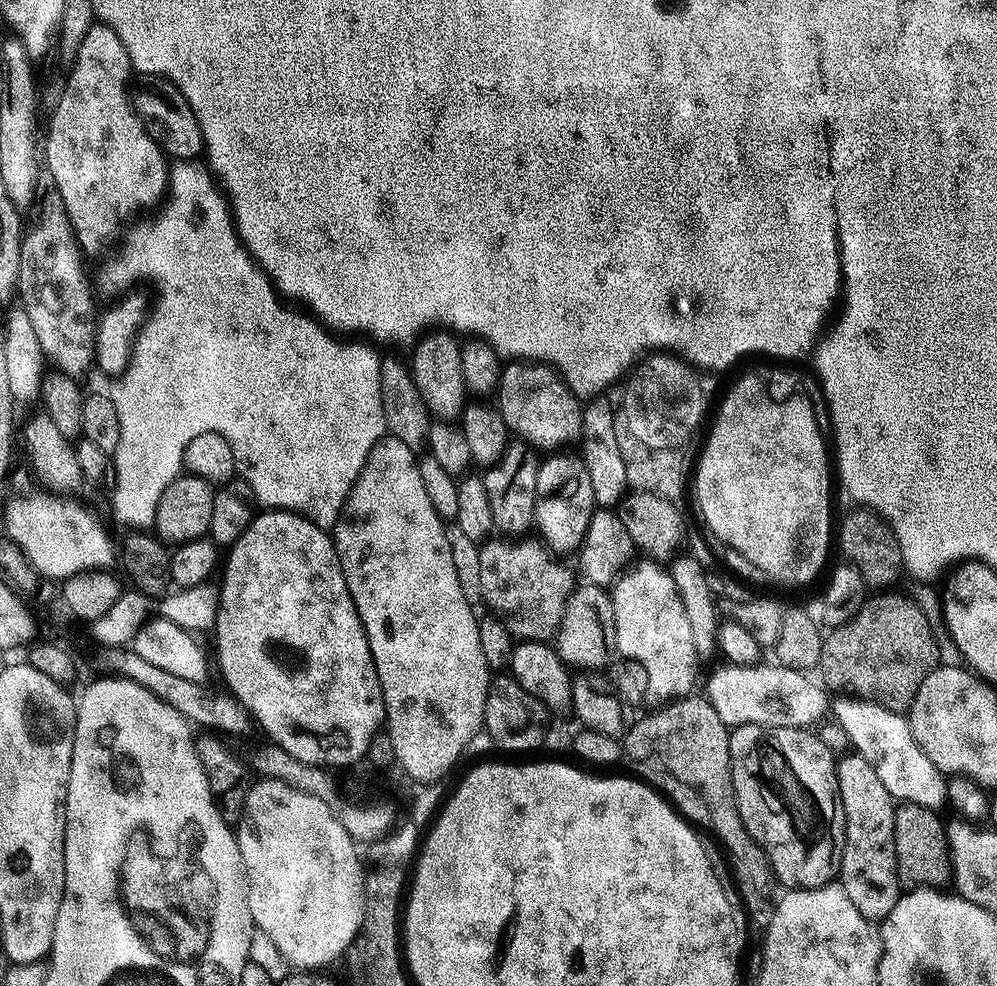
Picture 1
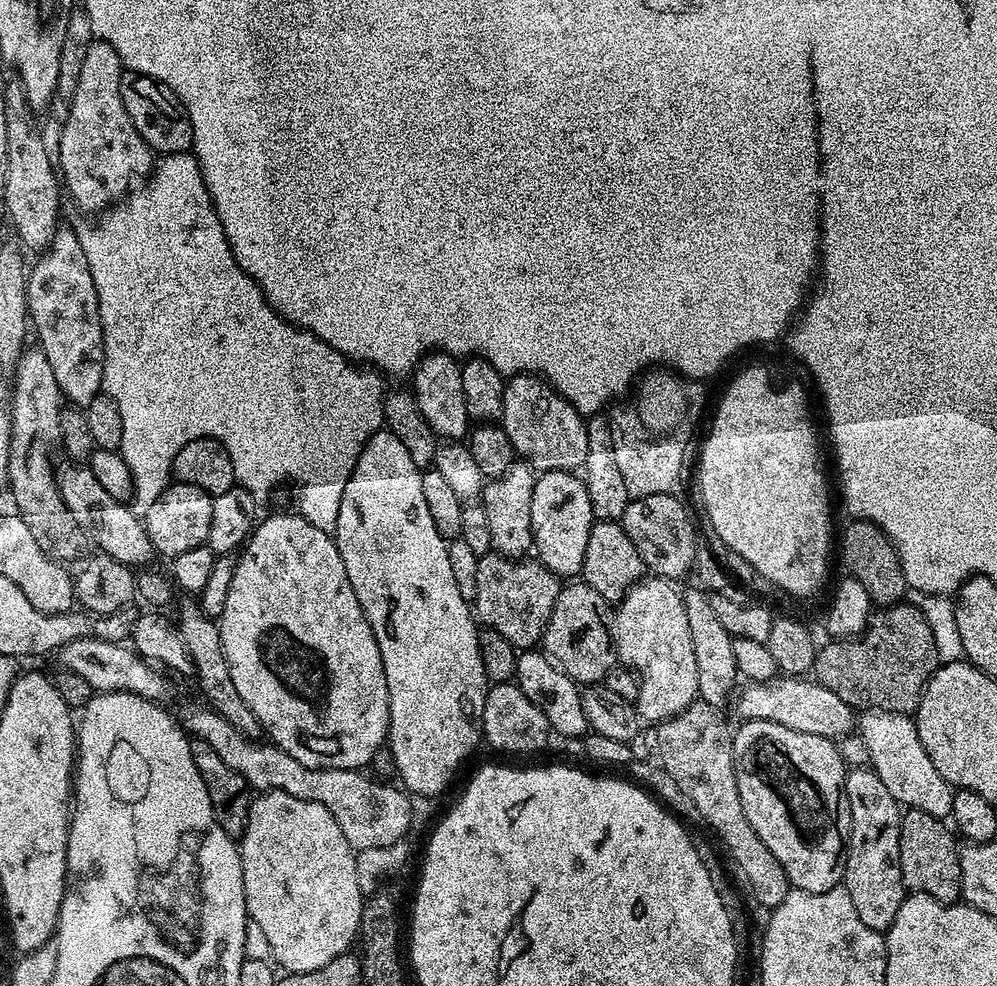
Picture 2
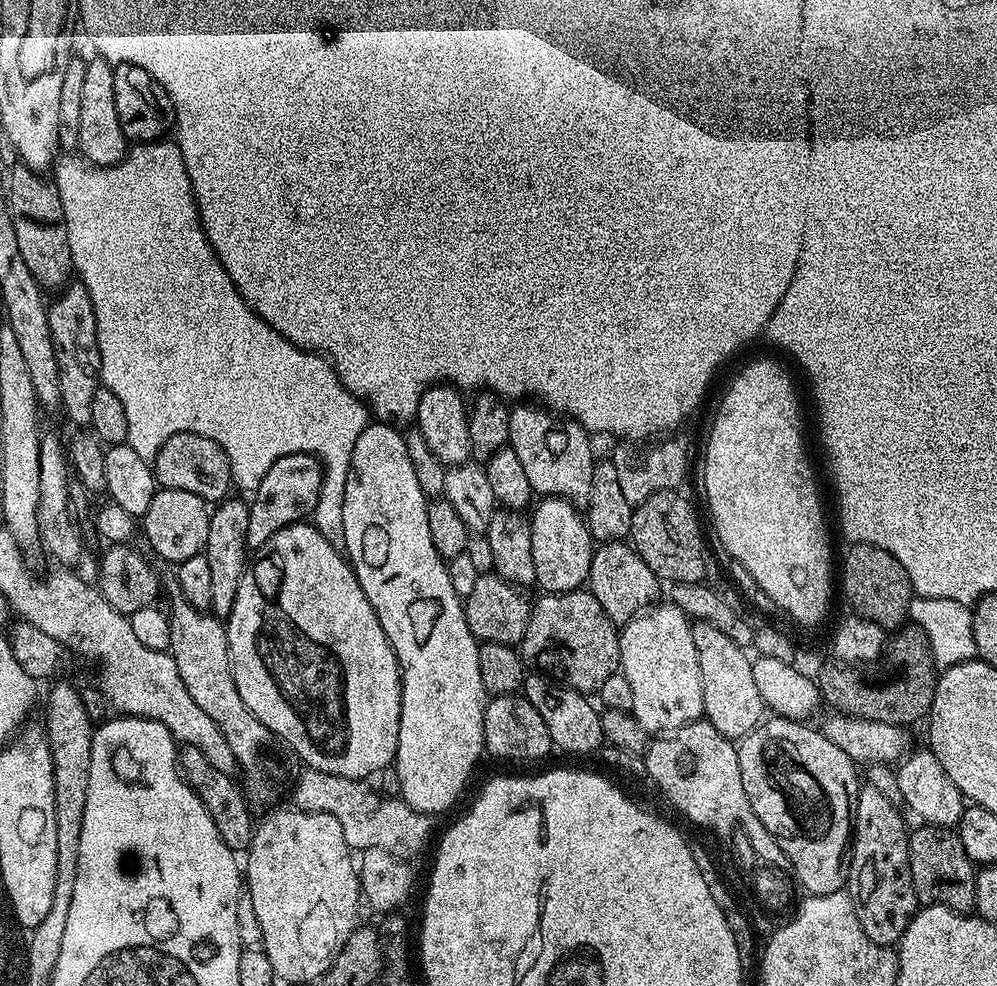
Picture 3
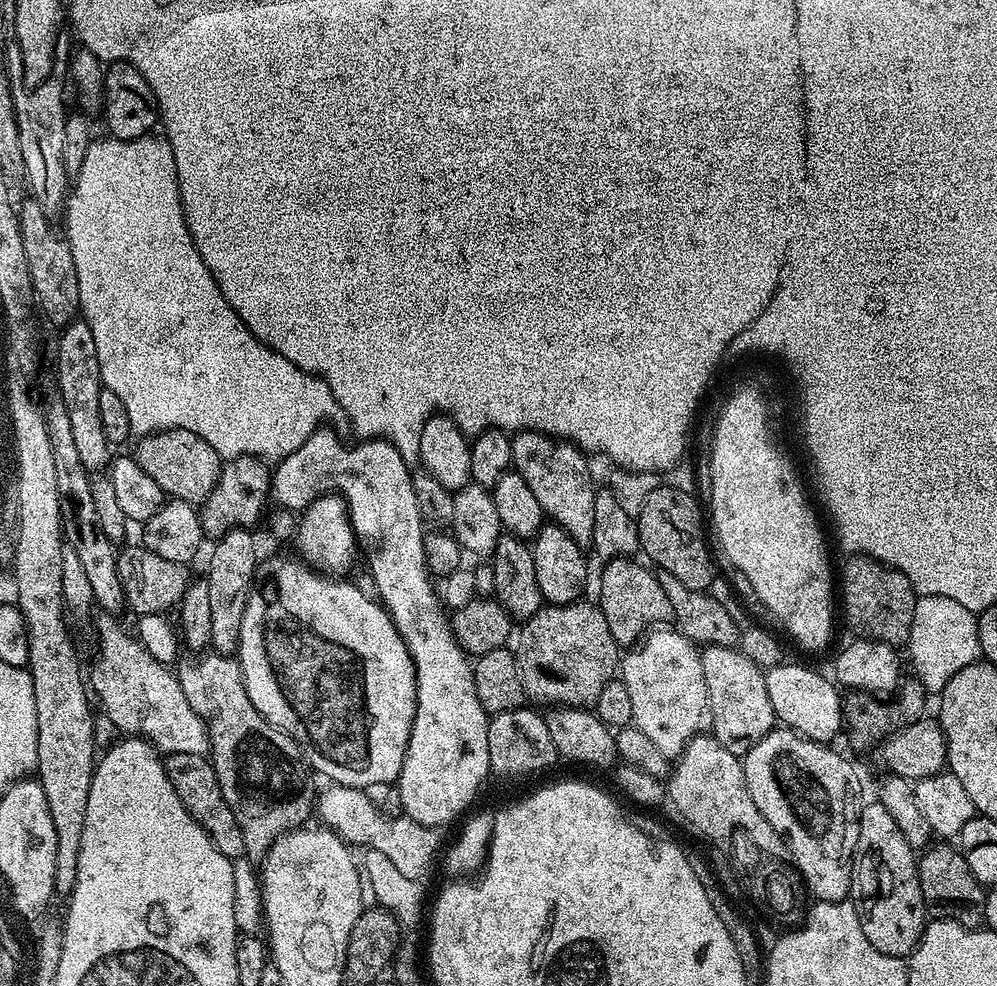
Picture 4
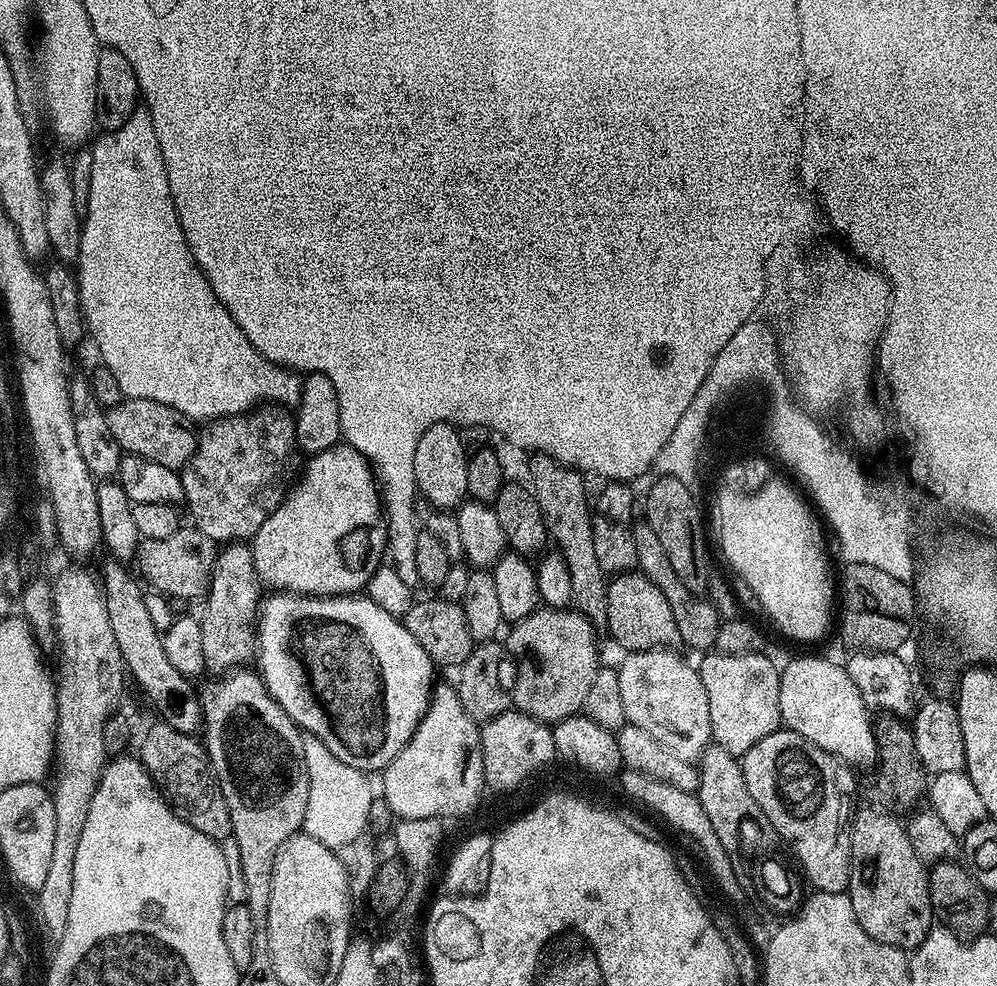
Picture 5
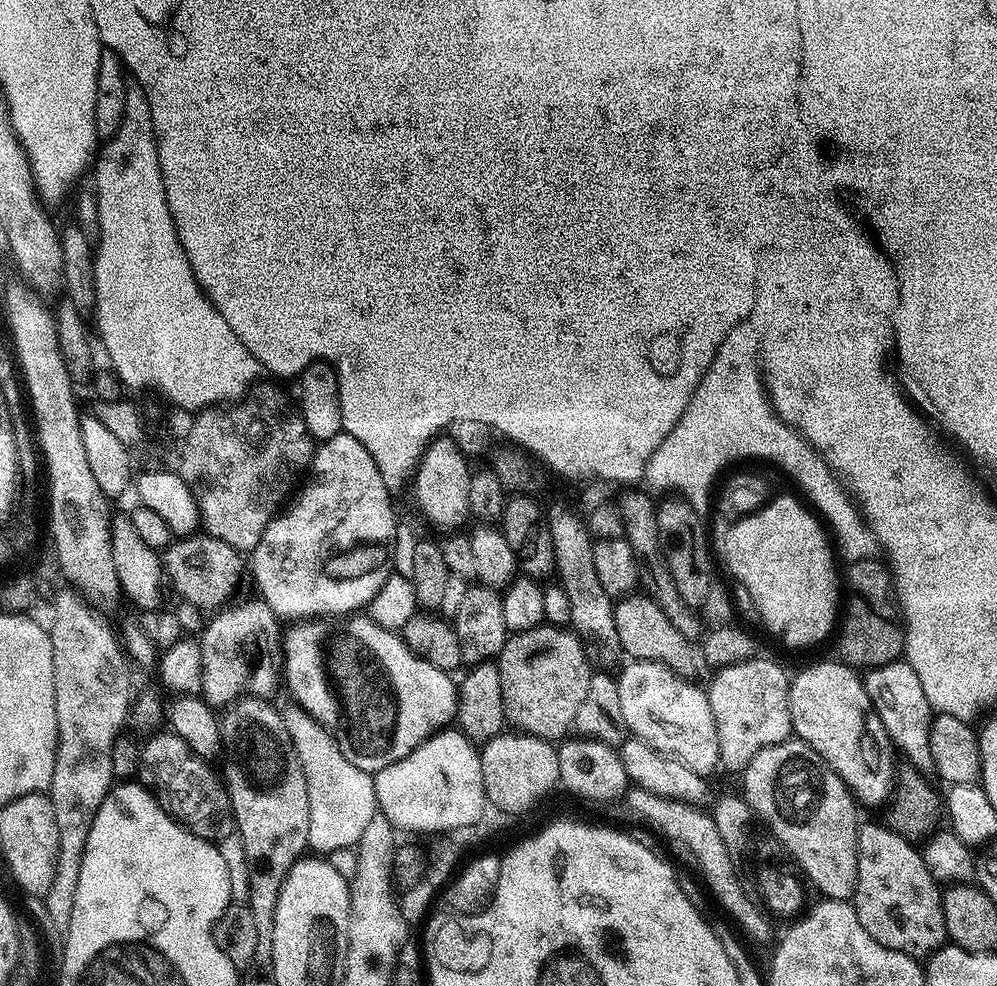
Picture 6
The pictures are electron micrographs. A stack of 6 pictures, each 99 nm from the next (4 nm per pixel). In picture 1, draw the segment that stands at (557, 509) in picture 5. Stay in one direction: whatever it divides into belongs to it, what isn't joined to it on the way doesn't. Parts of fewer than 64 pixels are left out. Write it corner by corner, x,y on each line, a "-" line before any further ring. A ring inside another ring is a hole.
509,361
501,369
496,398
496,407
502,414
509,433
539,451
557,451
561,449
558,447
575,443
580,437
583,405
579,397
569,390
563,377
549,365

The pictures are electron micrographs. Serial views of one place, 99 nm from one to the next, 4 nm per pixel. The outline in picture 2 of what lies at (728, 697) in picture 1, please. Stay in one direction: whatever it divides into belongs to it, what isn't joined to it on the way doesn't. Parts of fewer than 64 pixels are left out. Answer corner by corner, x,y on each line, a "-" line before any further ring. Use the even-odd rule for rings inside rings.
773,678
767,682
752,682
747,686
749,688
739,689
740,701
736,704
744,720
778,722
778,726
790,726
790,730
798,730
802,734
818,734
831,741
853,731
853,709
842,702
842,698
834,694
834,690
826,690
826,686
811,679

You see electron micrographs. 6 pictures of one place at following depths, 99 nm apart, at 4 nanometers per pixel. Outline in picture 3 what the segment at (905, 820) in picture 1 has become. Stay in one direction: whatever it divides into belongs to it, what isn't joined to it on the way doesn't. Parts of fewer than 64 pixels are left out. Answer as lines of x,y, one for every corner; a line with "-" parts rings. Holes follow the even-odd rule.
921,823
908,834
908,861
914,894
921,905
937,904
952,912
968,914
976,907
977,865
962,850
959,831

